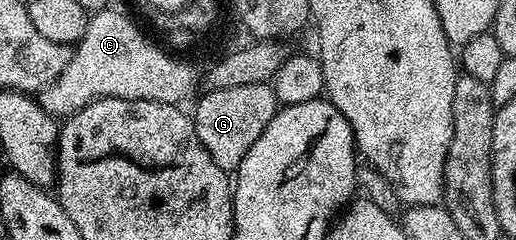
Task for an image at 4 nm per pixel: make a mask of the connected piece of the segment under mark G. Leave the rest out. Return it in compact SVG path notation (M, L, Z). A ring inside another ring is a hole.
M270 83L250 84L249 86L229 86L228 88L214 88L204 91L199 105L193 111L197 138L201 140L201 146L209 150L213 162L221 166L228 174L234 173L241 166L241 158L249 152L249 146L257 142L269 126L269 122L275 117L277 101L275 91Z

